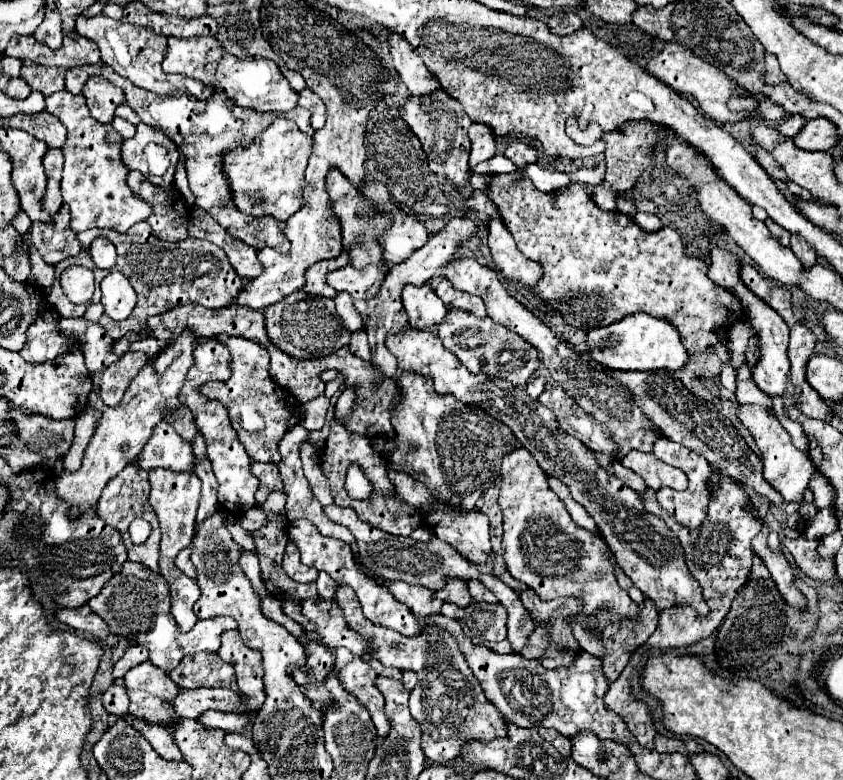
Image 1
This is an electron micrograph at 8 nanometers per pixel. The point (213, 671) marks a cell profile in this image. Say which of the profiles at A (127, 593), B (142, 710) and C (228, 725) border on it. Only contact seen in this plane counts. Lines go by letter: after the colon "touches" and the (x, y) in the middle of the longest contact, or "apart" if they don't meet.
A: touches (188, 655)
B: touches (173, 681)
C: apart

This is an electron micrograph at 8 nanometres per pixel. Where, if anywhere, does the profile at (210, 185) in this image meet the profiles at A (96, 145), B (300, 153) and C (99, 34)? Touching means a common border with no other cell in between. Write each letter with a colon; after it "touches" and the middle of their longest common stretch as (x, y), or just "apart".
A: touches (71, 92)
B: touches (228, 181)
C: touches (149, 90)

